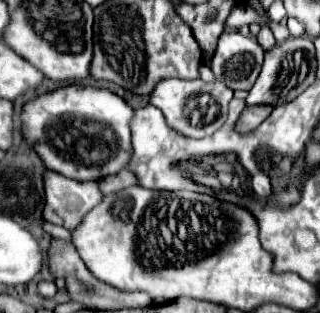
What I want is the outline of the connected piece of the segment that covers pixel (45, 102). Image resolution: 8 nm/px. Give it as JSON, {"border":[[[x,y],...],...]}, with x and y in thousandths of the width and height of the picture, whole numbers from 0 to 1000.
{"border":[[[197,272],[72,335],[66,431],[147,540],[241,578],[309,578],[397,534],[409,502],[409,361],[416,348],[341,284]]]}

